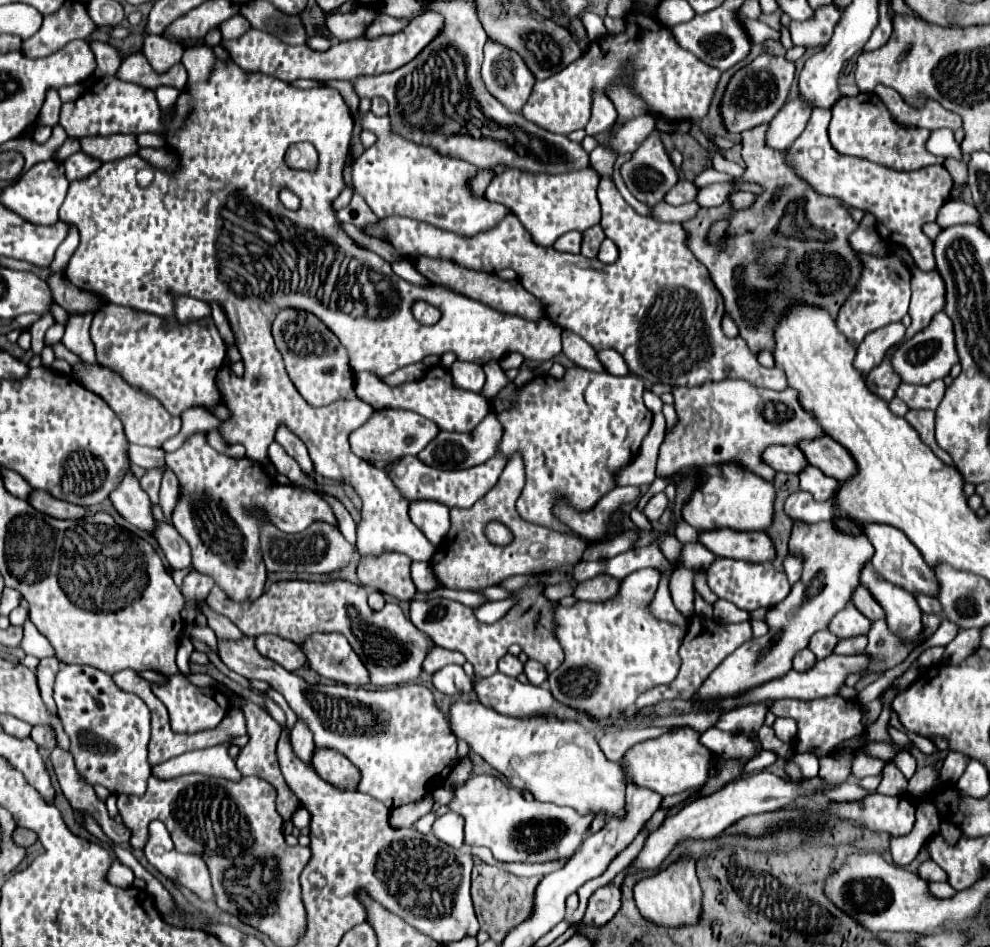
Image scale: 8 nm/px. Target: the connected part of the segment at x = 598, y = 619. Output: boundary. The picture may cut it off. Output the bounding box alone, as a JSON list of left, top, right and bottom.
[549,569,683,719]

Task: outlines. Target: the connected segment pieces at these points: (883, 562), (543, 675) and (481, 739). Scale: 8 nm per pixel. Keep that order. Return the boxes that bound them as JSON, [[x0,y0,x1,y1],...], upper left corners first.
[[865,523,937,597],[525,661,547,685],[449,701,625,819]]

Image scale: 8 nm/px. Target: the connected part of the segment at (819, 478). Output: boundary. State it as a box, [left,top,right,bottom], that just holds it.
[801,467,841,501]

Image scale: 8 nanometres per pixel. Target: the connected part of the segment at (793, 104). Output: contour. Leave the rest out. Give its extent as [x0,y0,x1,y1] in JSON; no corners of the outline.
[767,97,811,149]

